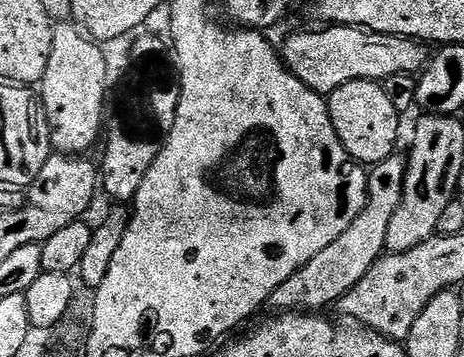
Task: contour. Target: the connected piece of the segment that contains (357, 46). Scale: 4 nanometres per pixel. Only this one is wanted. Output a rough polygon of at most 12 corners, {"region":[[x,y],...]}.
{"region":[[354,25],[295,33],[283,64],[324,95],[354,81],[418,74],[410,37]]}

